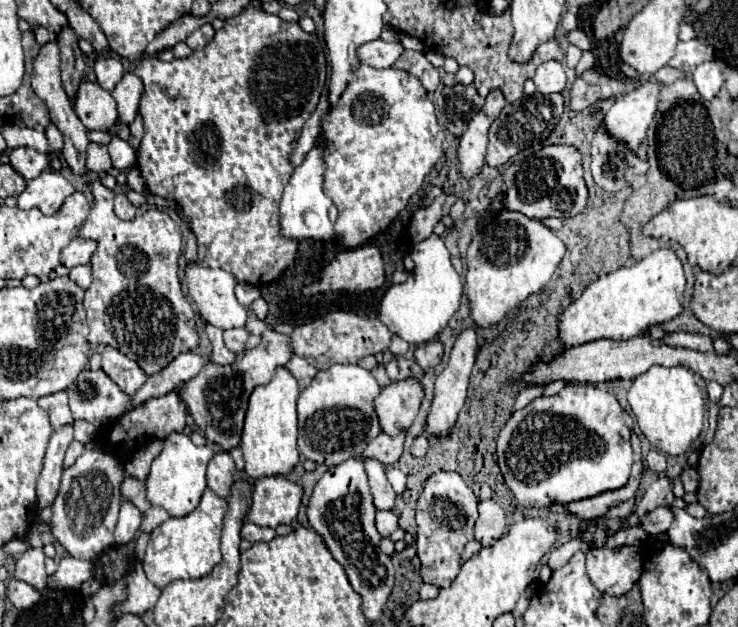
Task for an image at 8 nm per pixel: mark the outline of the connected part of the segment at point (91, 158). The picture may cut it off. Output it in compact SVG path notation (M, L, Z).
M91 142L89 148L87 148L87 170L93 170L93 172L109 172L111 170L111 160L109 160L109 152L107 152L107 146L103 144L95 144Z

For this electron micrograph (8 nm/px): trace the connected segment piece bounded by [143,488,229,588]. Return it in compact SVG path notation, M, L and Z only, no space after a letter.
M207 488L201 496L199 506L191 514L183 518L169 518L163 524L159 524L151 532L147 554L143 558L143 570L147 578L157 588L165 588L173 580L207 576L213 570L213 566L221 562L219 538L221 538L221 528L227 508L229 508L227 498L221 498L211 488Z

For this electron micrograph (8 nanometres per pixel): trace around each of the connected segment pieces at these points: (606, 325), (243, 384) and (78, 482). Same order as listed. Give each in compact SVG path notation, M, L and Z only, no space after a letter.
M671 248L655 250L635 266L619 268L585 288L585 292L557 316L559 342L563 348L571 348L599 338L627 340L639 336L643 328L667 322L681 314L683 288L685 274L675 252Z
M269 330L263 334L257 348L237 354L233 364L221 366L209 360L209 364L205 364L205 368L201 368L201 372L193 376L193 380L187 380L179 386L179 396L185 402L187 412L193 416L195 424L205 432L205 438L223 450L233 450L241 442L243 418L253 388L267 384L273 378L275 368L285 366L291 356L293 352L289 348L289 338L285 334Z
M95 442L87 444L85 452L77 458L77 462L63 472L57 498L51 504L51 532L71 556L81 560L95 560L103 550L115 544L113 530L121 506L121 480L123 462L117 456L105 452L103 446Z

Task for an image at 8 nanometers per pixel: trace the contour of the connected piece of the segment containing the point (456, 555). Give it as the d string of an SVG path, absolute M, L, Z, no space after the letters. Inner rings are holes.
M437 472L429 476L417 502L417 556L421 562L421 578L437 588L447 588L461 568L461 552L473 540L477 520L477 498L457 472Z

